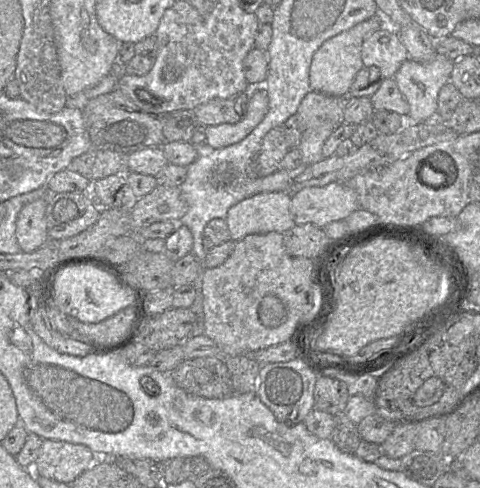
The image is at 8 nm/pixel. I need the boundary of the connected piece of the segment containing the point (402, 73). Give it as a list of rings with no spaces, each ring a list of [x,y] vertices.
[[[436,53],[429,62],[407,59],[394,75],[400,92],[410,106],[407,121],[421,123],[436,116],[440,89],[450,81],[454,61]]]

